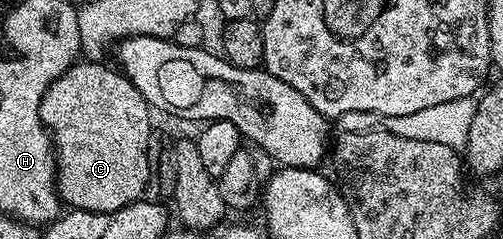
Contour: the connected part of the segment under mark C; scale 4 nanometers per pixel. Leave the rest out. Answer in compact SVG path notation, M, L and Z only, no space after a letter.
M100 61L73 63L70 69L66 69L66 73L62 73L49 85L40 102L40 121L52 136L53 148L58 152L60 198L69 208L77 211L117 211L136 200L143 200L150 177L147 141L154 132L153 112L142 93L134 89L126 76L104 65Z

